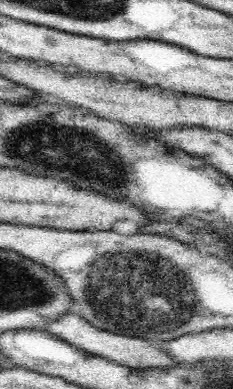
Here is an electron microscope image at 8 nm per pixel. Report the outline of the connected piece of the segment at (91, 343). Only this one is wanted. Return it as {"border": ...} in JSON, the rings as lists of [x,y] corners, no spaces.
{"border":[[[70,313],[60,316],[56,321],[53,321],[44,328],[55,337],[65,340],[87,353],[101,356],[117,364],[123,364],[134,369],[176,365],[176,362],[167,354],[164,354],[163,350],[160,350],[158,343],[152,343],[144,340],[144,338],[121,336],[120,334],[108,333],[108,331],[102,331],[102,329],[96,329],[96,326],[92,326],[90,322],[87,322],[84,318],[80,318],[77,314]]]}

